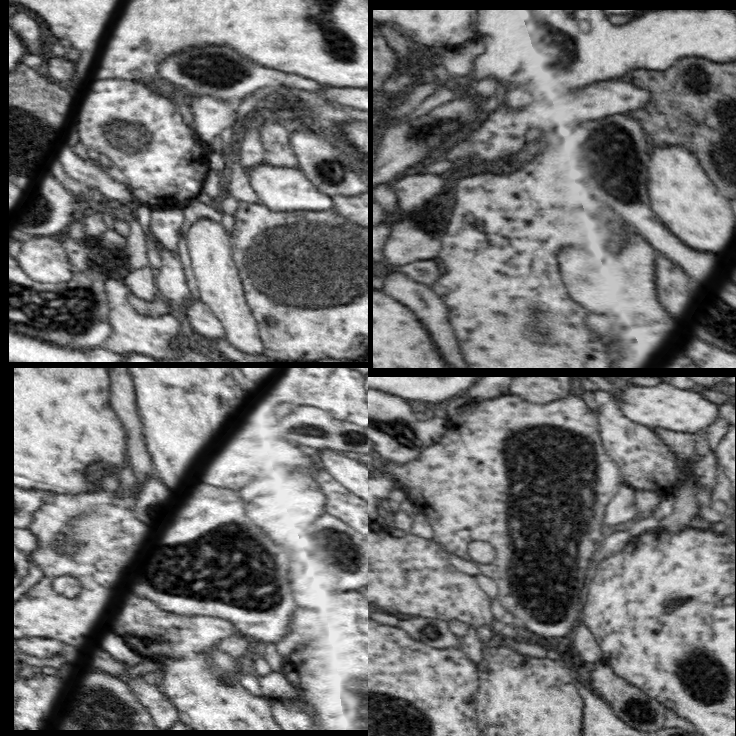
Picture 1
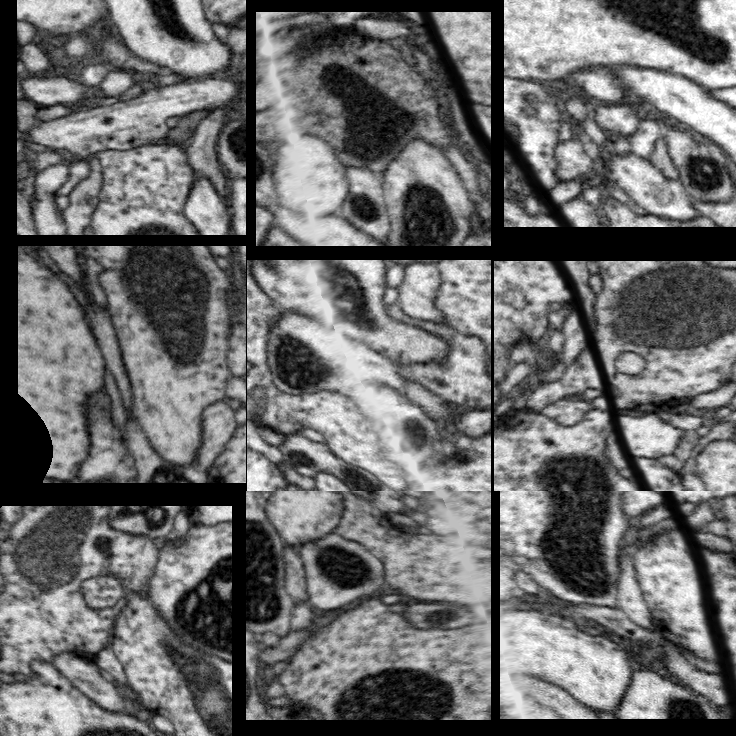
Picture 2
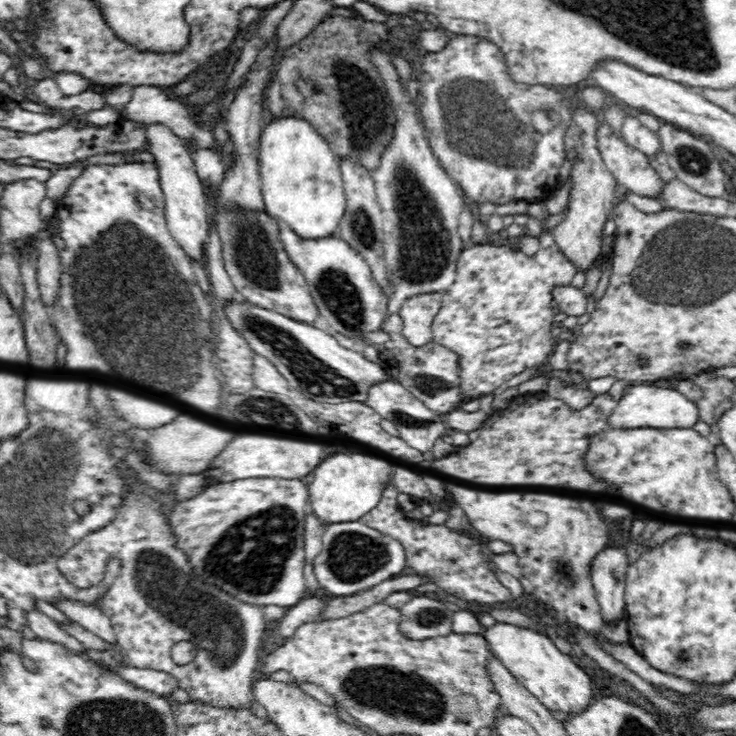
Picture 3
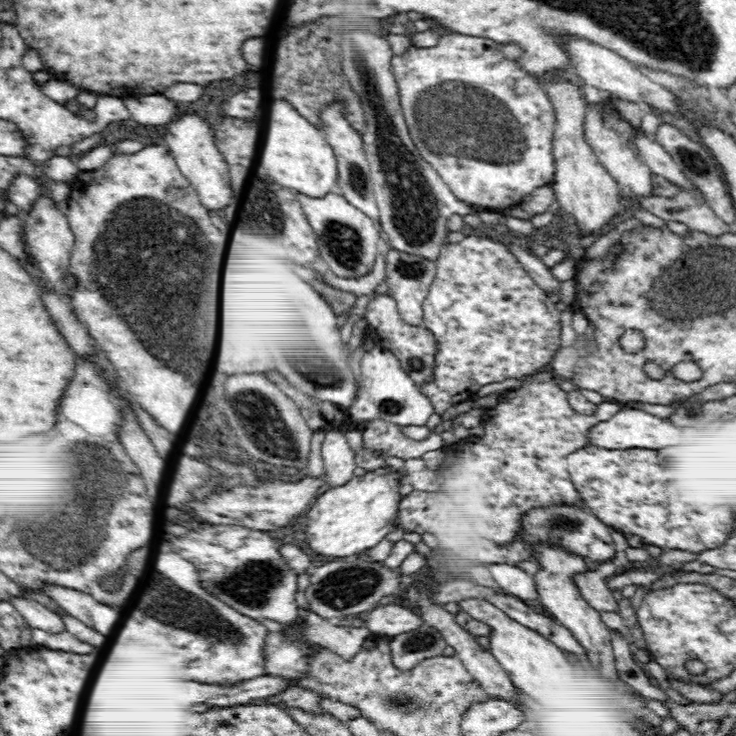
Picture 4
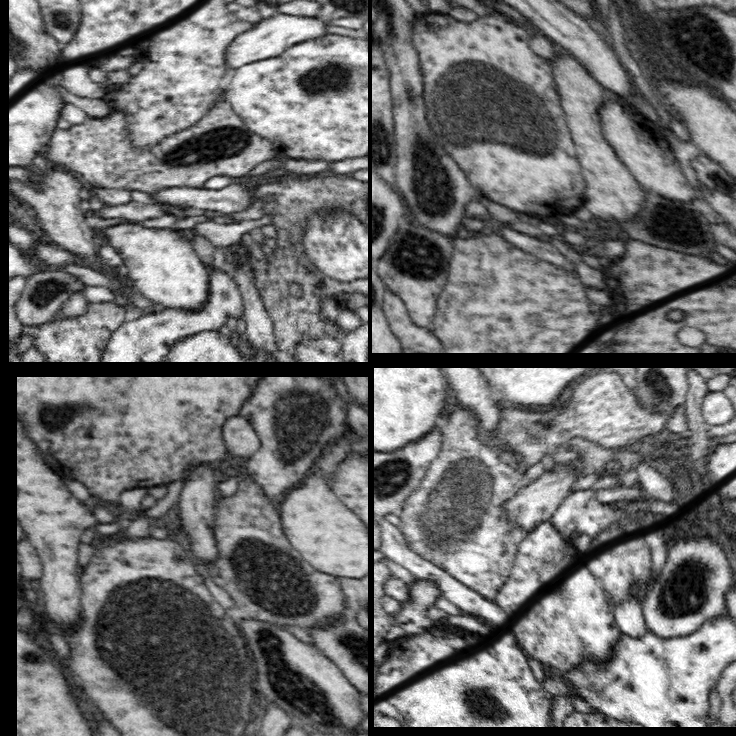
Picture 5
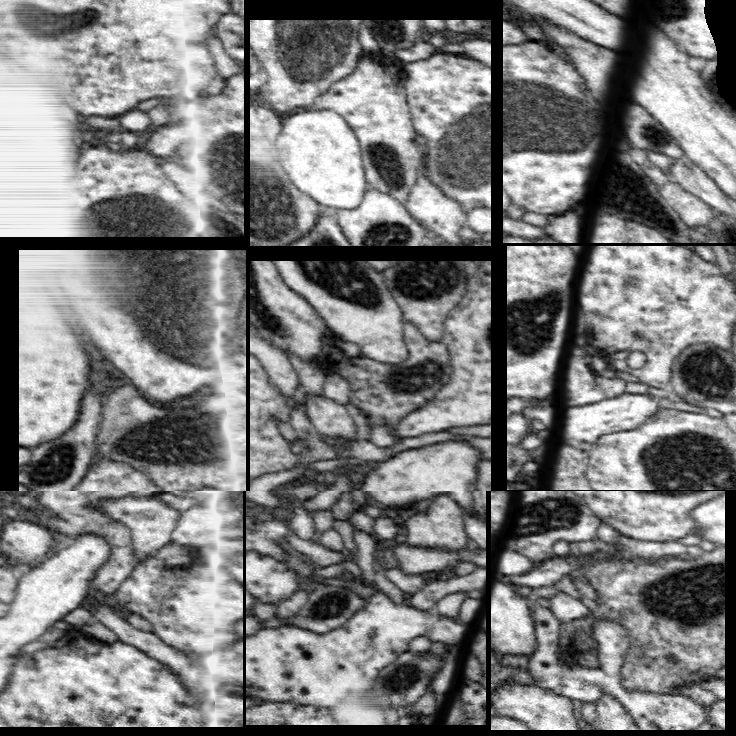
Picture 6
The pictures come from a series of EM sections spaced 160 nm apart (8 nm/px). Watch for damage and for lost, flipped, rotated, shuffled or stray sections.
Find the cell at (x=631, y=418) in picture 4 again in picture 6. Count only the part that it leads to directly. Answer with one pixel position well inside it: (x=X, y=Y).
(x=585, y=423)

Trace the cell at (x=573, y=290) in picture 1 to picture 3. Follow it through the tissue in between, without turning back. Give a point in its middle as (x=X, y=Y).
(x=187, y=215)

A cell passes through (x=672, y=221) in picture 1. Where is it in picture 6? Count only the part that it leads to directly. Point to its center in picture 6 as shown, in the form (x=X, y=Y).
(x=320, y=153)

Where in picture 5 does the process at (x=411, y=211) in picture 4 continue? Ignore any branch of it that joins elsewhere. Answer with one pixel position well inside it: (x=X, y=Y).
(x=433, y=187)

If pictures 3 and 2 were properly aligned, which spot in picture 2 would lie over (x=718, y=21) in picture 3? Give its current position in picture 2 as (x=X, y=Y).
(x=731, y=14)

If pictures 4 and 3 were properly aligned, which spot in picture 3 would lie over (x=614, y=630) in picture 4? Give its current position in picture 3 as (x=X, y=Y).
(x=616, y=613)

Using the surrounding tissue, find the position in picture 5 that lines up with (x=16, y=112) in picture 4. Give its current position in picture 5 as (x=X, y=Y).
(x=27, y=499)

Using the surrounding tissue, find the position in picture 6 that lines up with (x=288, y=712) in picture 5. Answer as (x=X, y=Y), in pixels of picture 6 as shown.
(x=264, y=345)

